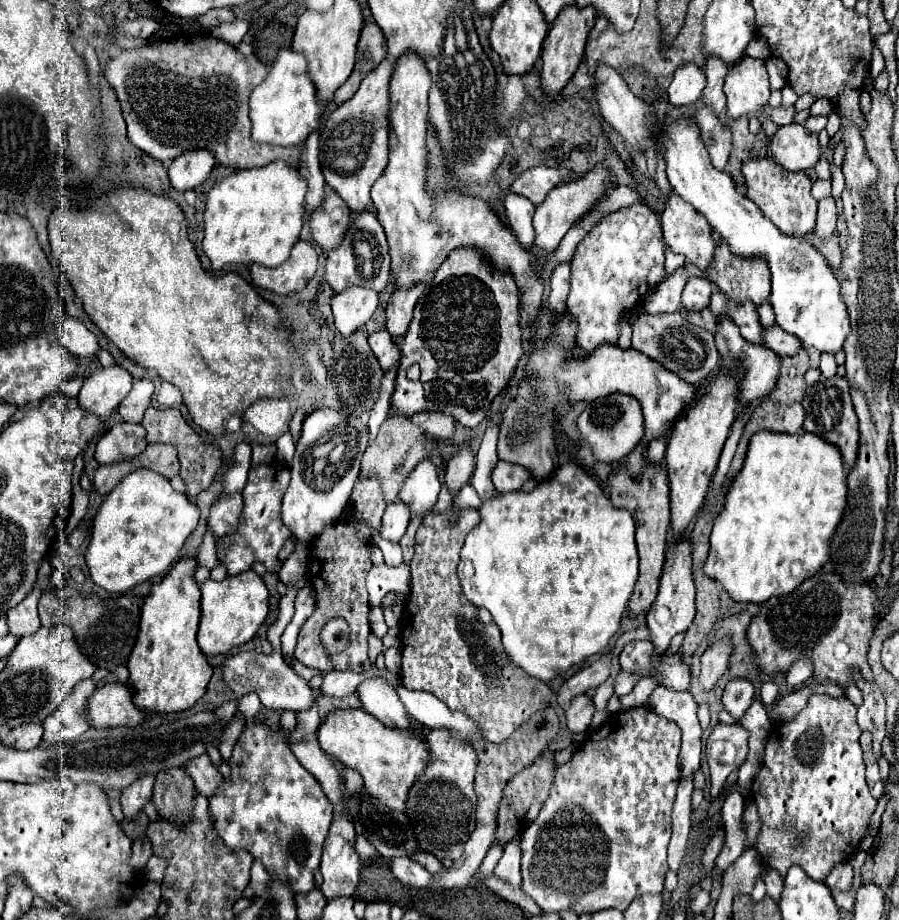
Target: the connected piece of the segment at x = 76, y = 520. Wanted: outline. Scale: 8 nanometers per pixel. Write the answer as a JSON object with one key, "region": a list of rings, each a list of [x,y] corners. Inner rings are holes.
{"region":[[[88,445],[74,460],[73,476],[72,476],[72,487],[73,487],[73,498],[71,515],[67,521],[64,532],[70,534],[81,522],[86,514],[88,507],[89,497],[88,494],[80,486],[80,477],[84,469],[84,454]]]}

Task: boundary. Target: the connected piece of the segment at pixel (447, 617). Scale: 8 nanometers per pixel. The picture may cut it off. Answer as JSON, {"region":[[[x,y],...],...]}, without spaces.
{"region":[[[449,510],[443,514],[427,514],[423,524],[417,530],[417,542],[415,542],[415,556],[411,560],[411,596],[405,602],[405,614],[401,618],[401,648],[403,648],[403,668],[401,668],[401,680],[411,690],[425,690],[435,694],[443,704],[447,704],[451,710],[465,712],[481,724],[481,730],[487,734],[489,742],[503,742],[513,734],[513,728],[517,728],[521,722],[529,720],[529,716],[541,708],[549,706],[551,690],[545,682],[527,676],[511,664],[507,658],[503,644],[501,644],[501,632],[495,624],[483,624],[479,620],[479,608],[473,606],[469,600],[465,600],[465,594],[461,592],[461,584],[457,578],[457,562],[459,562],[459,550],[465,542],[465,536],[479,524],[479,512],[477,510],[465,510],[459,516],[459,522],[455,526],[449,524]]]}

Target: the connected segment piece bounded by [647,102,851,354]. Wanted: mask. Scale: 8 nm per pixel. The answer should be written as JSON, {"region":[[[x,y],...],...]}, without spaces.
{"region":[[[657,102],[647,104],[649,122],[653,124],[653,138],[659,144],[659,150],[667,164],[667,178],[671,182],[671,188],[707,218],[717,238],[725,240],[733,254],[745,258],[767,258],[771,270],[769,302],[773,306],[777,326],[797,336],[803,348],[837,354],[843,348],[851,328],[847,306],[841,298],[839,280],[827,264],[827,258],[809,240],[785,236],[771,220],[761,214],[761,210],[747,196],[737,194],[733,178],[727,172],[713,168],[693,114],[685,112],[673,122],[663,122],[657,110]]]}

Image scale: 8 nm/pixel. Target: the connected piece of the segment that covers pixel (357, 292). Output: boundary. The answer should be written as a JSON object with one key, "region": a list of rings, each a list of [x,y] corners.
{"region":[[[361,286],[335,294],[331,300],[335,328],[343,336],[351,336],[373,316],[373,312],[377,310],[377,302],[379,294]]]}

